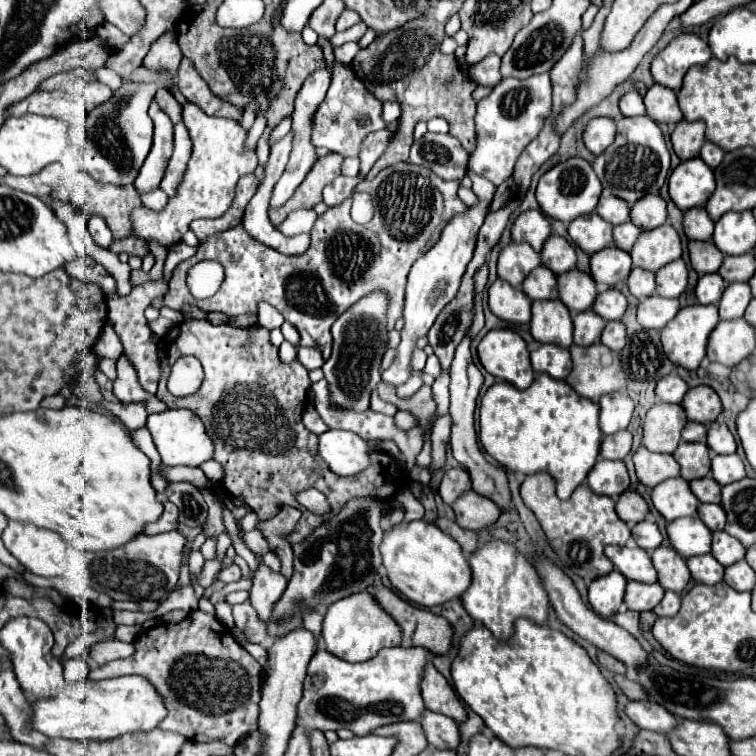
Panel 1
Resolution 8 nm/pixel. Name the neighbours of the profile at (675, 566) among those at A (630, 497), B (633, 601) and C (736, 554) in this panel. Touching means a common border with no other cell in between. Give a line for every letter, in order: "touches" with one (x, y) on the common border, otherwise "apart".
A: apart
B: touches (661, 585)
C: apart

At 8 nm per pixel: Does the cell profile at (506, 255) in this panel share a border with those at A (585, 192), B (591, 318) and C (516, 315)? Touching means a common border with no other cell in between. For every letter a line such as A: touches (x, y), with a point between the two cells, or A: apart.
A: apart
B: apart
C: touches (509, 283)

